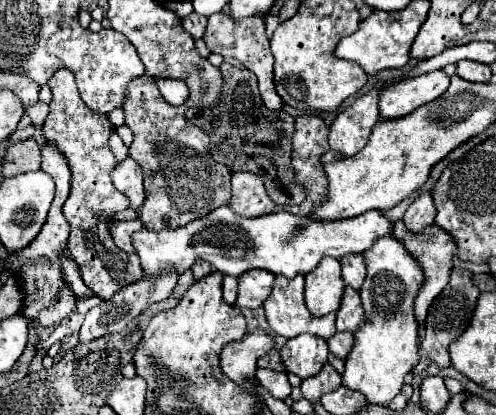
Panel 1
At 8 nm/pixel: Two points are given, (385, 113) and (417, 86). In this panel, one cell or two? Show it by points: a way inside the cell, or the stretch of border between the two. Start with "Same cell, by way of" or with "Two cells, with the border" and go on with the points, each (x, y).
Same cell, by way of (402, 97)

